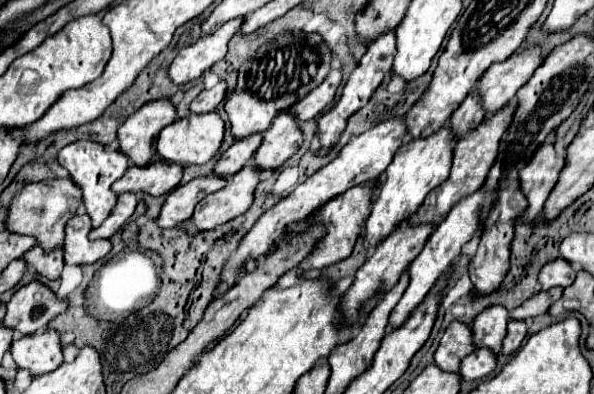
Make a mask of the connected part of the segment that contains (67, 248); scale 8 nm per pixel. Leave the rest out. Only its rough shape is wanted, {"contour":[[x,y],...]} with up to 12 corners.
{"contour":[[88,215],[66,223],[64,263],[86,265],[110,253],[110,241],[88,241]]}

